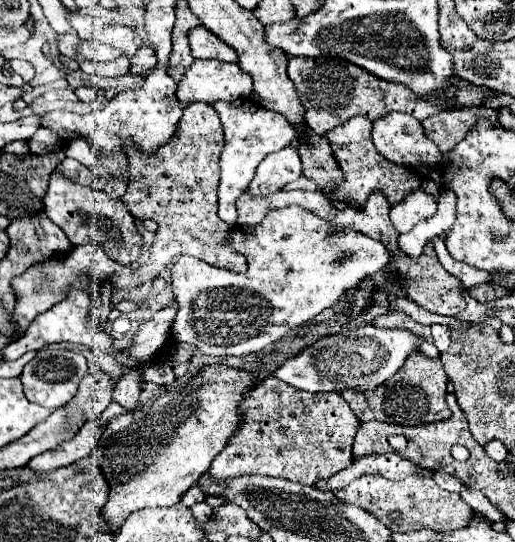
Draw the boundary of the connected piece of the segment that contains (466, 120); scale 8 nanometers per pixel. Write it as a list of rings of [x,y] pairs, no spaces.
[[[468,106],[466,110],[442,110],[432,116],[428,116],[422,126],[426,130],[426,136],[432,138],[442,152],[452,150],[472,128],[476,118],[488,118],[492,122],[498,120],[498,112],[486,106]]]

